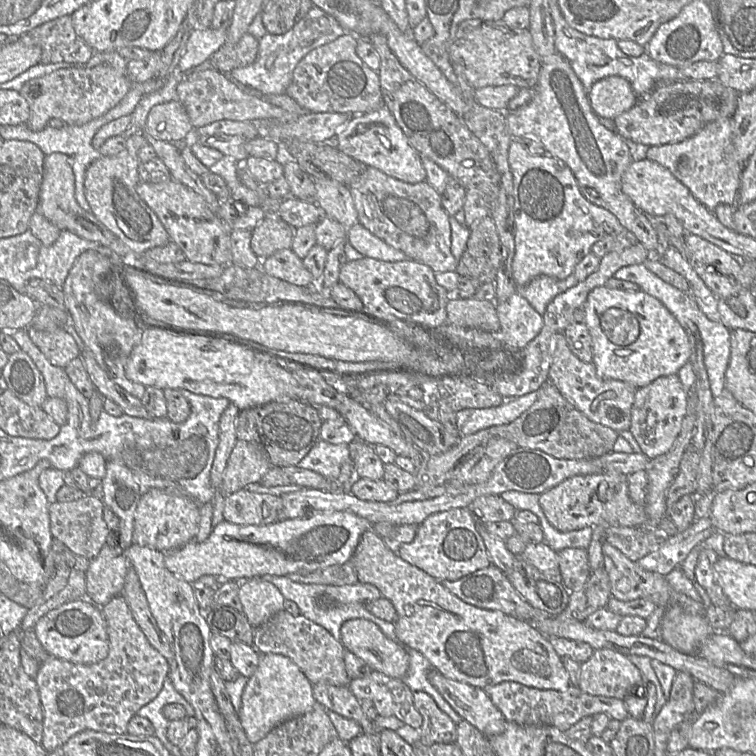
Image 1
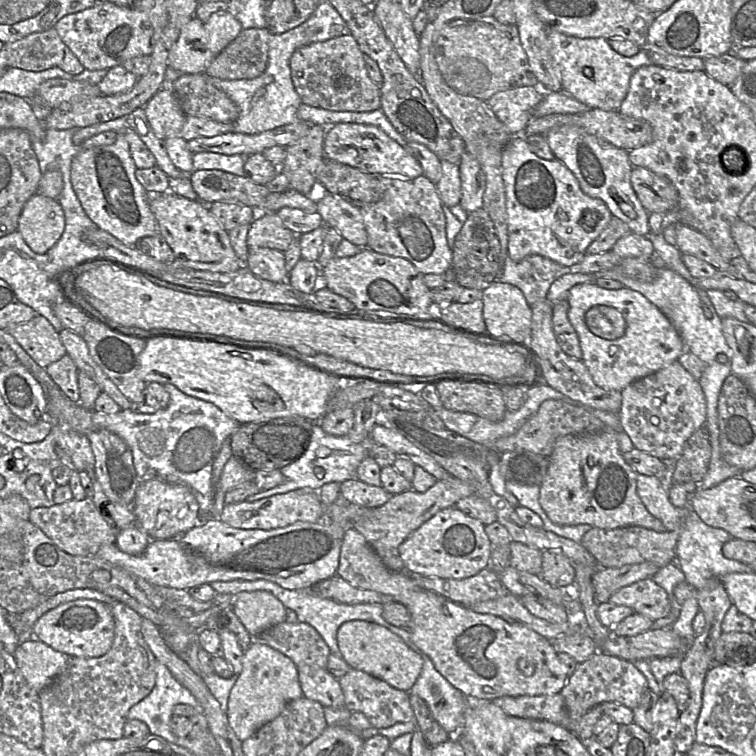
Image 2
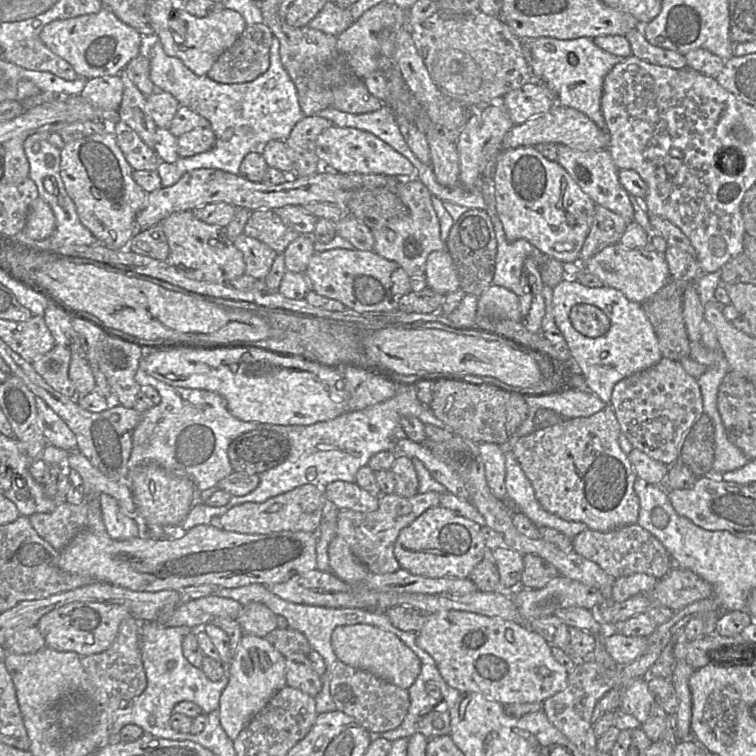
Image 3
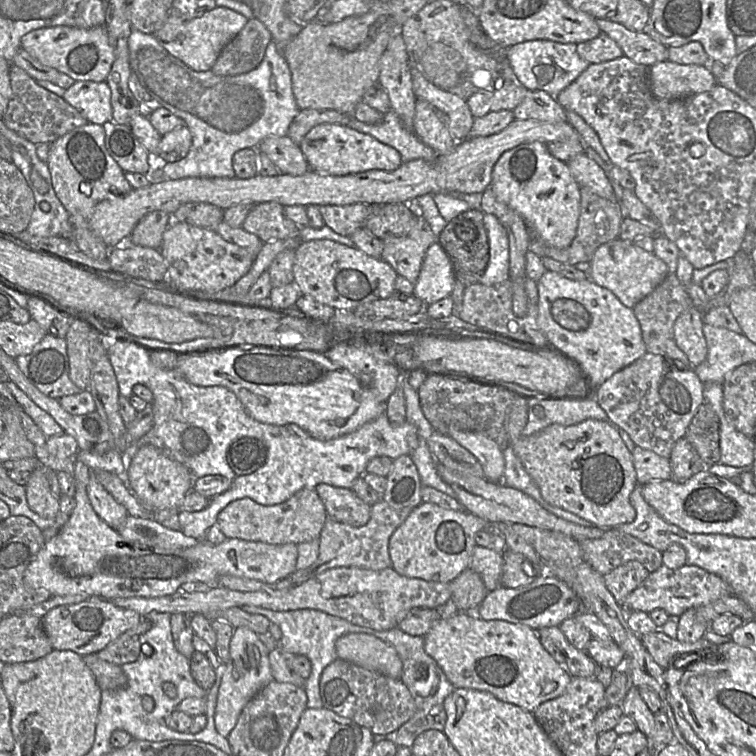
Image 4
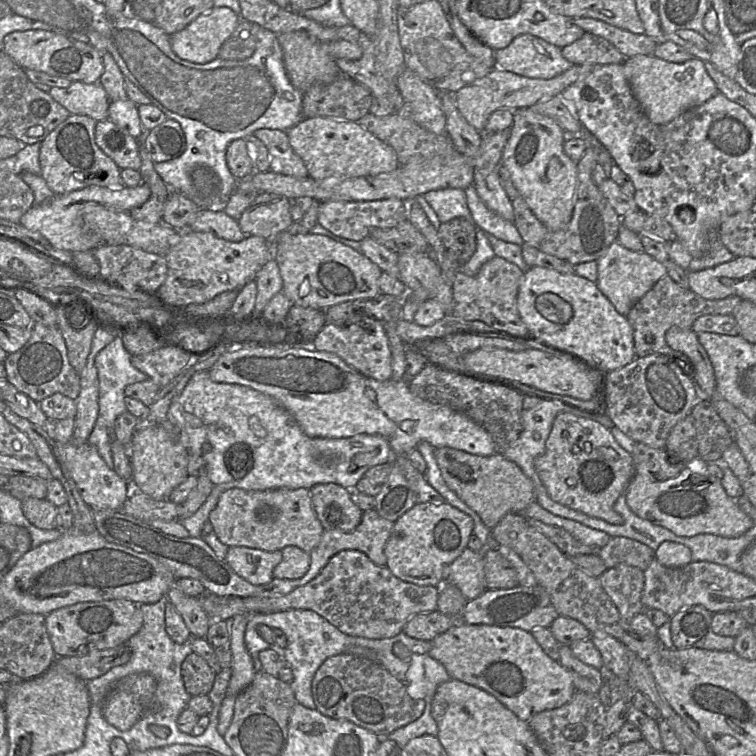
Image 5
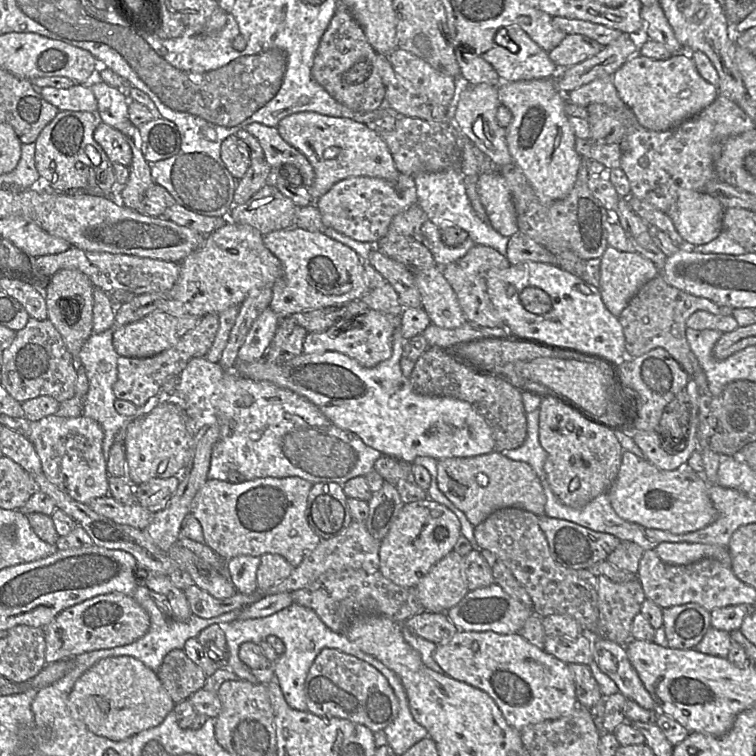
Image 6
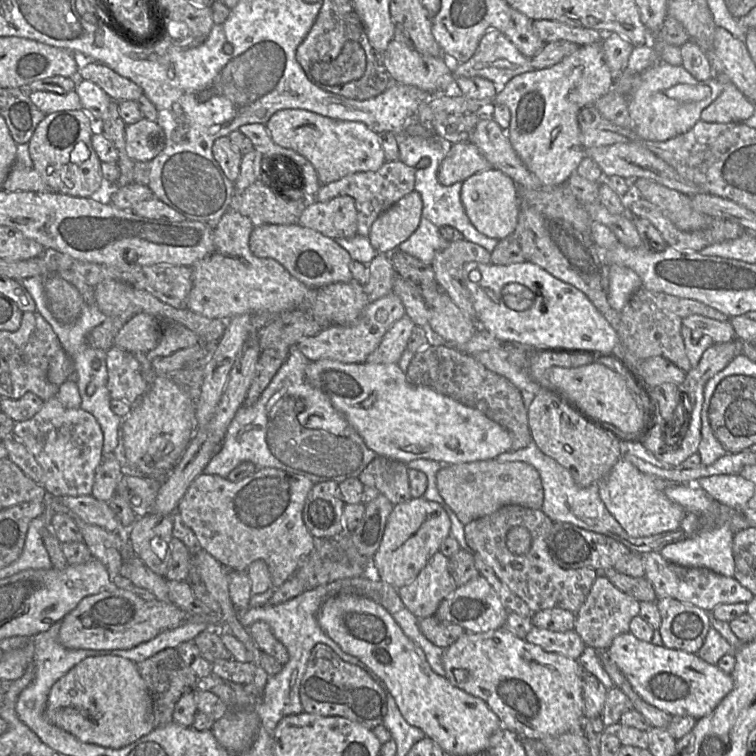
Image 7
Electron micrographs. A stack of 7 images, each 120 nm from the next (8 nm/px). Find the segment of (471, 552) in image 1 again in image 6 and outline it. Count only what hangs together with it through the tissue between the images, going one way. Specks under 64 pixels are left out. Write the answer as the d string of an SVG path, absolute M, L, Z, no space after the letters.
M428 498L404 504L381 541L378 571L399 586L415 587L440 559L453 550L460 536L460 521L446 506Z

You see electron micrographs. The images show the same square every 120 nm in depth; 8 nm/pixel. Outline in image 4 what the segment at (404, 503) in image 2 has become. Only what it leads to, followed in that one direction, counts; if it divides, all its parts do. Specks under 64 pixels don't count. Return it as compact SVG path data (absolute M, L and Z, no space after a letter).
M382 499L371 506L368 522L360 527L339 523L327 516L319 535L319 552L316 561L304 570L296 570L286 577L293 585L301 584L312 577L337 567L360 567L382 570L391 567L388 543L394 531L404 522L414 508L393 509Z

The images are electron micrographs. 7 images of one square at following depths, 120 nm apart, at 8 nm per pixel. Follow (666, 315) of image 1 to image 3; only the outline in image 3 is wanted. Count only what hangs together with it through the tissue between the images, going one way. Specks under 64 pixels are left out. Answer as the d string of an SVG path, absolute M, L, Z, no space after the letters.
M567 278L553 290L553 315L563 334L574 367L582 374L587 389L609 404L614 386L620 380L658 363L662 358L658 340L641 303L630 301L621 291L610 286L587 287Z

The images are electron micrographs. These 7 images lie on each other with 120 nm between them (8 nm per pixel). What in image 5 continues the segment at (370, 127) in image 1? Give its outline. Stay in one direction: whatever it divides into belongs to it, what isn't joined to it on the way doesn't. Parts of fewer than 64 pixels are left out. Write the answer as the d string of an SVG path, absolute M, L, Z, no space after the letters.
M329 117L302 118L287 131L289 143L303 160L308 177L347 179L392 173L399 168L394 149L358 122Z

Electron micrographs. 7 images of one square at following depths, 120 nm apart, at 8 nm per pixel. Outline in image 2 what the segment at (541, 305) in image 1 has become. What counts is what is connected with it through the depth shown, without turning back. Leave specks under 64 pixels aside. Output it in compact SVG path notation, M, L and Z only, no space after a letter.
M538 254L526 256L520 261L508 256L503 261L498 281L520 289L531 307L547 297L554 281L575 268L563 266Z

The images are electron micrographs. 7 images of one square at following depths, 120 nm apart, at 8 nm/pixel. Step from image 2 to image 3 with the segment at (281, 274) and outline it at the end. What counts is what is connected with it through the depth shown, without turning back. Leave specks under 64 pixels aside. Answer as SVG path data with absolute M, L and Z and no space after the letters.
M244 233L232 241L242 253L245 261L245 273L259 280L264 280L278 253L267 244Z

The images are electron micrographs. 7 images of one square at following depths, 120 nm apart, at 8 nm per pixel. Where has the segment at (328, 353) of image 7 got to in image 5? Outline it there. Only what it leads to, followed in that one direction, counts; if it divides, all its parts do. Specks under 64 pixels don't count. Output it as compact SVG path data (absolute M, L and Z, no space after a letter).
M366 316L345 325L326 323L311 342L311 348L333 353L359 373L375 380L386 381L392 376L388 337L383 323L375 318Z

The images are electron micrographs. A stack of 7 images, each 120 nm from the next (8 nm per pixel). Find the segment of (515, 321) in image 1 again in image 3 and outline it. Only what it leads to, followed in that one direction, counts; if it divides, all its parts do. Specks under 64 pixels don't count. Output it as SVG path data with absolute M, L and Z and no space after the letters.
M491 284L478 297L480 316L521 321L520 298L511 290Z

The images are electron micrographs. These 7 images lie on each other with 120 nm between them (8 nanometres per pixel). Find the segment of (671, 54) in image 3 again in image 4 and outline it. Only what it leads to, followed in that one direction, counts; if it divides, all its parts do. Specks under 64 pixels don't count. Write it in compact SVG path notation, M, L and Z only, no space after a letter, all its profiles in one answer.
M596 19L602 33L613 39L624 56L637 64L650 67L668 60L668 47L654 40L644 31L635 32L623 25L604 19Z

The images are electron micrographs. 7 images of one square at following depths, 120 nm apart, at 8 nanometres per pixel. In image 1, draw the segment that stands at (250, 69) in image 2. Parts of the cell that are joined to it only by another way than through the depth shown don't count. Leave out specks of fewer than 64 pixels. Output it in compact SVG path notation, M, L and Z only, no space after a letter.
M250 33L234 44L224 44L210 58L209 64L222 73L252 64L258 54L259 40Z

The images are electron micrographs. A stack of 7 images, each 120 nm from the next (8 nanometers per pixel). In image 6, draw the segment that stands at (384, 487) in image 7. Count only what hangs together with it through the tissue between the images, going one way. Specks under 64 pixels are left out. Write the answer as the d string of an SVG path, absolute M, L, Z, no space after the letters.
M382 455L374 463L373 470L397 489L404 504L427 498L427 491L415 481L411 463Z

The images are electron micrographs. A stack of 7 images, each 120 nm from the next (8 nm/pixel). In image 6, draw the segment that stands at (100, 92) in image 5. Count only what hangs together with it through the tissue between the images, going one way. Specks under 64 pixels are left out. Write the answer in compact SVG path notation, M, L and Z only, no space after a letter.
M74 84L67 89L44 87L40 95L60 111L97 112L97 101L90 87Z

